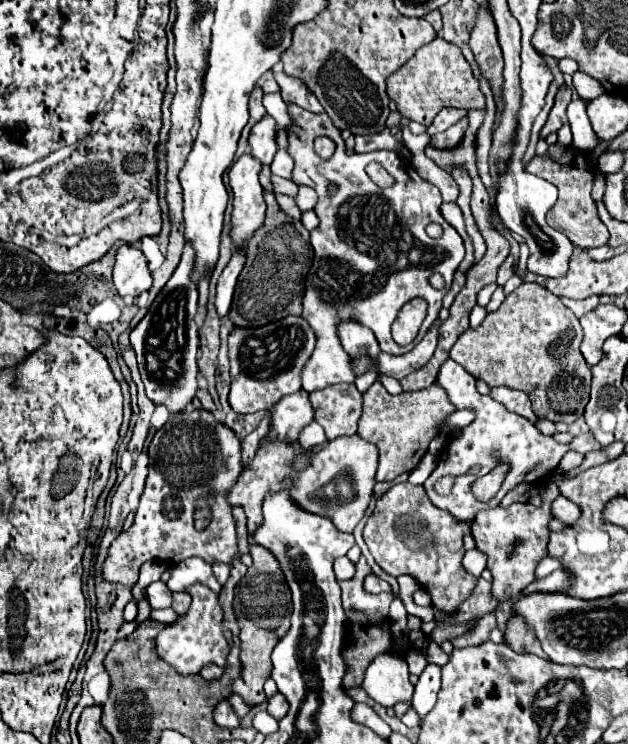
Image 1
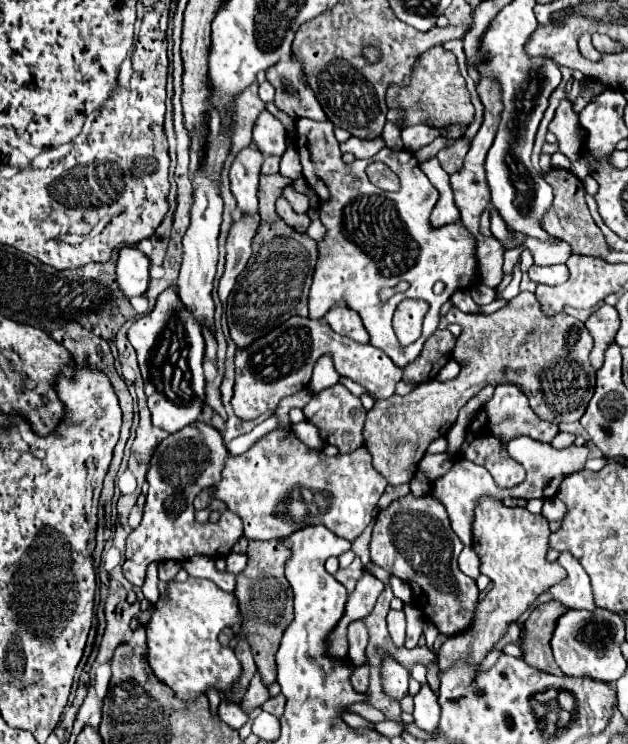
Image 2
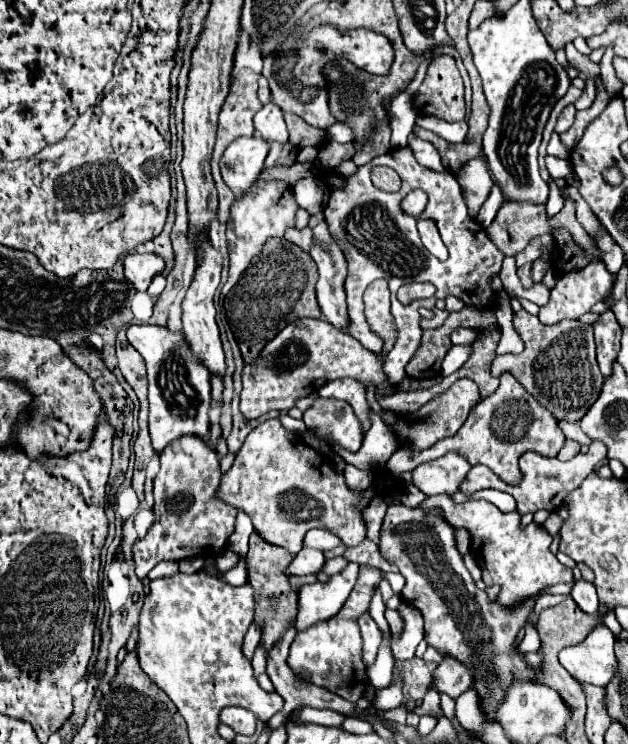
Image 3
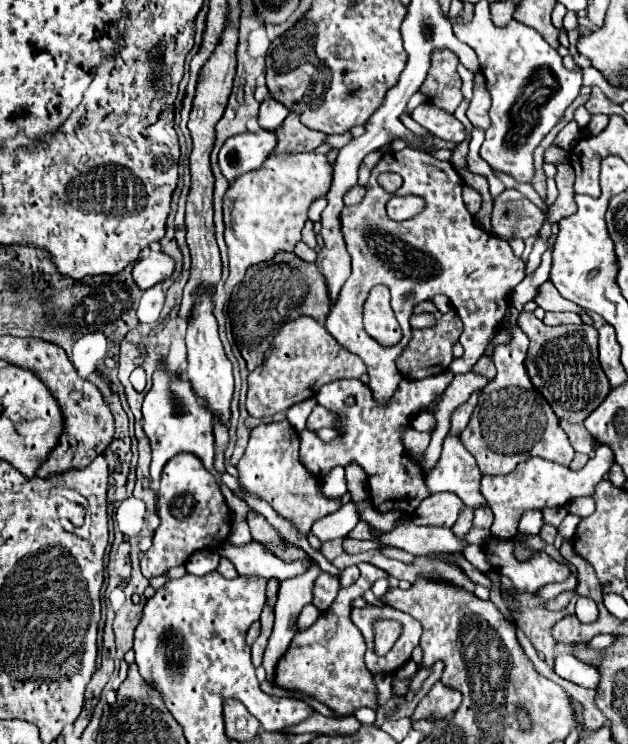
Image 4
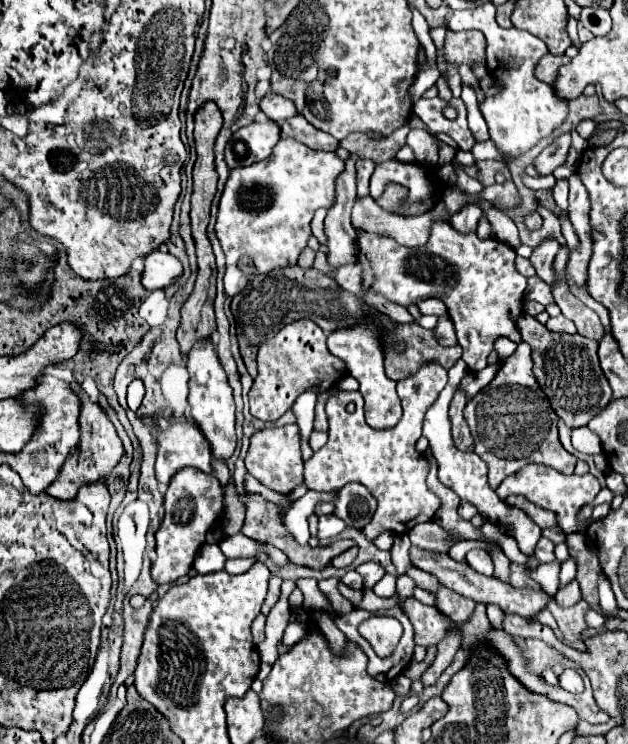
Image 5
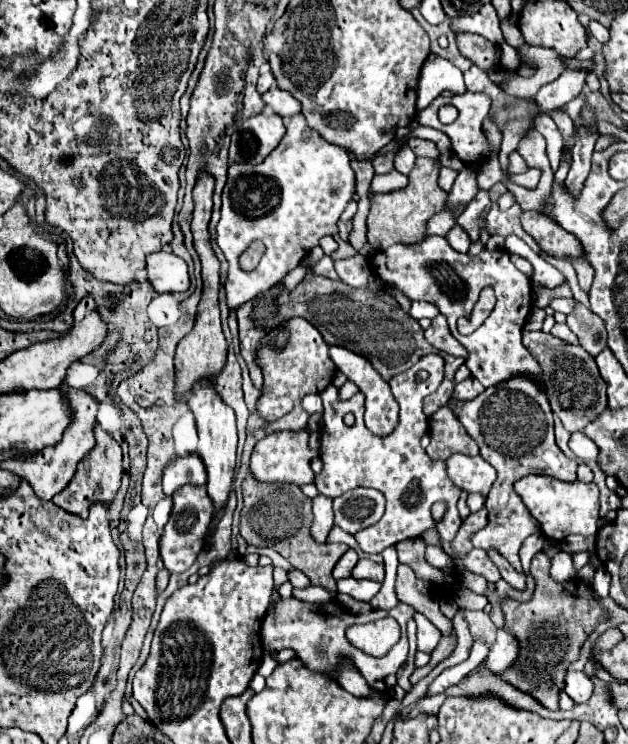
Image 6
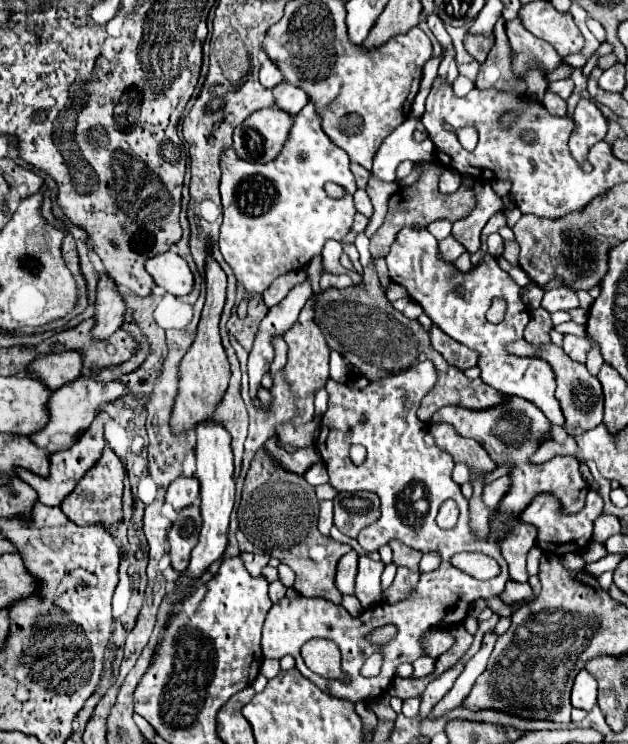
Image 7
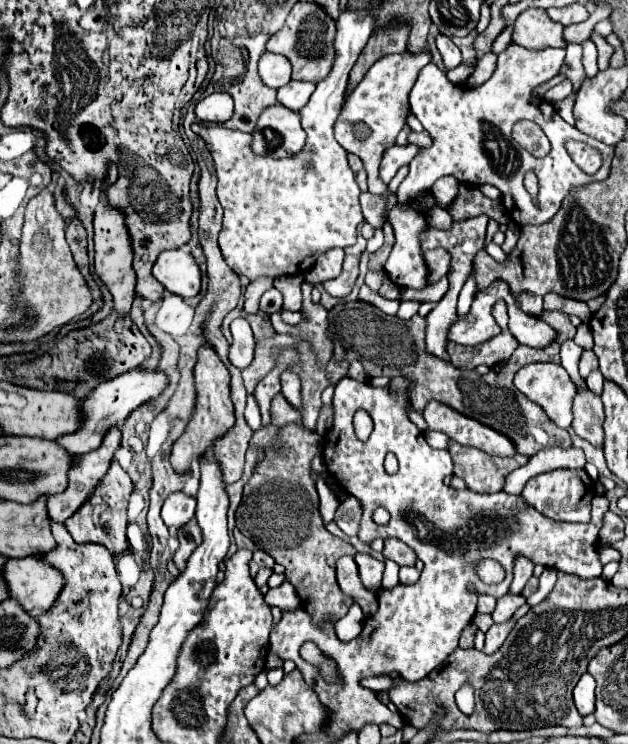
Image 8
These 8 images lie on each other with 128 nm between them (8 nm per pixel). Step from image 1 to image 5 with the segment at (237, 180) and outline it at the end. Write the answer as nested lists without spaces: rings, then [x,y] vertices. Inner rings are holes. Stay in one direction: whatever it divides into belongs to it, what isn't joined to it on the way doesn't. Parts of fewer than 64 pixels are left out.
[[[274,120],[252,122],[232,134],[226,144],[226,162],[230,168],[238,168],[266,160],[278,140],[280,126]]]

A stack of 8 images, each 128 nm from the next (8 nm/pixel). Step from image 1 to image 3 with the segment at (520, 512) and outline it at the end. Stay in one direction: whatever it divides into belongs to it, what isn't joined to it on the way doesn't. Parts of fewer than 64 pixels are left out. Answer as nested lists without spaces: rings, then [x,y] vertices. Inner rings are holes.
[[[438,494],[426,498],[422,504],[422,512],[430,514],[434,510],[452,526],[452,528],[466,528],[472,534],[472,558],[482,568],[482,580],[500,584],[502,590],[498,594],[498,604],[514,606],[528,596],[536,594],[540,588],[554,586],[560,582],[572,582],[572,570],[562,566],[556,556],[550,552],[552,536],[538,524],[528,524],[526,530],[520,528],[520,514],[500,512],[494,504],[486,500],[456,504],[452,498]],[[444,658],[434,670],[434,680],[430,688],[440,694],[448,694],[452,700],[456,700],[470,688],[472,682],[474,682],[472,672],[464,664]]]

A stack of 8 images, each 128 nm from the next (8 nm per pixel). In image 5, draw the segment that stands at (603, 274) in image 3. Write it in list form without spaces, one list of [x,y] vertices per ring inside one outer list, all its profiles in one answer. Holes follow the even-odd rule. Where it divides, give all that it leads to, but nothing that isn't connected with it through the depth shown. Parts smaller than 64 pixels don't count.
[[[564,316],[550,318],[548,324],[546,324],[546,328],[552,330],[552,332],[566,332],[566,334],[574,334],[576,332],[576,326],[568,318],[564,318]]]

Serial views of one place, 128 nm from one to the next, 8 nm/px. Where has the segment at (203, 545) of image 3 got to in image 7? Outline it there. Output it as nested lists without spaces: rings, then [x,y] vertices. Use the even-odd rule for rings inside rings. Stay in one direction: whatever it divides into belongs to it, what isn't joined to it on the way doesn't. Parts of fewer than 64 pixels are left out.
[[[188,506],[178,512],[176,522],[172,524],[168,532],[168,542],[170,542],[170,556],[172,556],[172,568],[176,572],[184,572],[190,562],[190,550],[198,542],[198,532],[202,526],[200,518],[200,508],[198,506]]]

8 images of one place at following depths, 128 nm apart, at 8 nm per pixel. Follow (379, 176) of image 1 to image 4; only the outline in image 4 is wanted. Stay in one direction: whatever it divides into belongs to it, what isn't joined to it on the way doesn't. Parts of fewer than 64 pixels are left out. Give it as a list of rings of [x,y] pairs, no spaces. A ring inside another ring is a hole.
[[[380,174],[378,176],[378,184],[386,190],[386,192],[396,192],[400,188],[400,180],[398,180],[398,174]]]

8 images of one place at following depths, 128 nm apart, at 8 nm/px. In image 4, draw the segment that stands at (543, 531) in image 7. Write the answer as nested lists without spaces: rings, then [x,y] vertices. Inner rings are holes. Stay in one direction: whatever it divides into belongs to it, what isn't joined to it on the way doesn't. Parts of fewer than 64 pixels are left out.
[[[602,444],[600,448],[596,448],[596,454],[588,460],[586,468],[578,472],[542,458],[530,458],[518,464],[506,476],[483,476],[480,491],[494,514],[494,522],[490,529],[492,535],[501,539],[513,539],[517,535],[517,525],[522,512],[542,510],[544,506],[566,506],[572,498],[592,496],[594,486],[608,474],[608,460],[612,460],[612,450]]]

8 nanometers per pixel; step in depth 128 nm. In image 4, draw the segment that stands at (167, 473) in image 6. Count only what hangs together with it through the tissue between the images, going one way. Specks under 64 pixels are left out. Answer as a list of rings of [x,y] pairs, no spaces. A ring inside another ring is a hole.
[[[160,366],[156,370],[152,382],[154,382],[152,390],[146,394],[144,404],[142,404],[142,414],[144,414],[142,428],[152,442],[152,466],[150,466],[152,488],[158,490],[162,468],[166,466],[168,460],[172,460],[176,454],[182,454],[182,452],[190,452],[190,454],[198,456],[202,460],[204,468],[208,472],[212,472],[222,486],[220,472],[216,472],[216,468],[214,468],[214,434],[212,434],[210,410],[206,410],[206,406],[200,402],[200,398],[194,396],[194,390],[190,388],[188,382],[170,376],[164,366]]]

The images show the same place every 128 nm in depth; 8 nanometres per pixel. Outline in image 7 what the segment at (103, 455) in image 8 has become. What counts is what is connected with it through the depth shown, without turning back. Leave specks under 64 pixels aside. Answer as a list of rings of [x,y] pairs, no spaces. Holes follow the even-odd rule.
[[[100,412],[94,420],[94,424],[78,438],[78,444],[74,444],[72,448],[68,450],[62,450],[62,452],[54,452],[52,458],[50,458],[50,476],[48,478],[42,478],[42,476],[36,476],[32,472],[26,472],[22,468],[18,468],[20,472],[20,478],[30,484],[36,492],[38,492],[38,500],[46,506],[60,506],[62,500],[76,488],[78,480],[82,480],[82,476],[100,460],[102,456],[102,448],[106,446],[106,440],[104,440],[104,424],[110,420],[110,416],[106,412]]]

